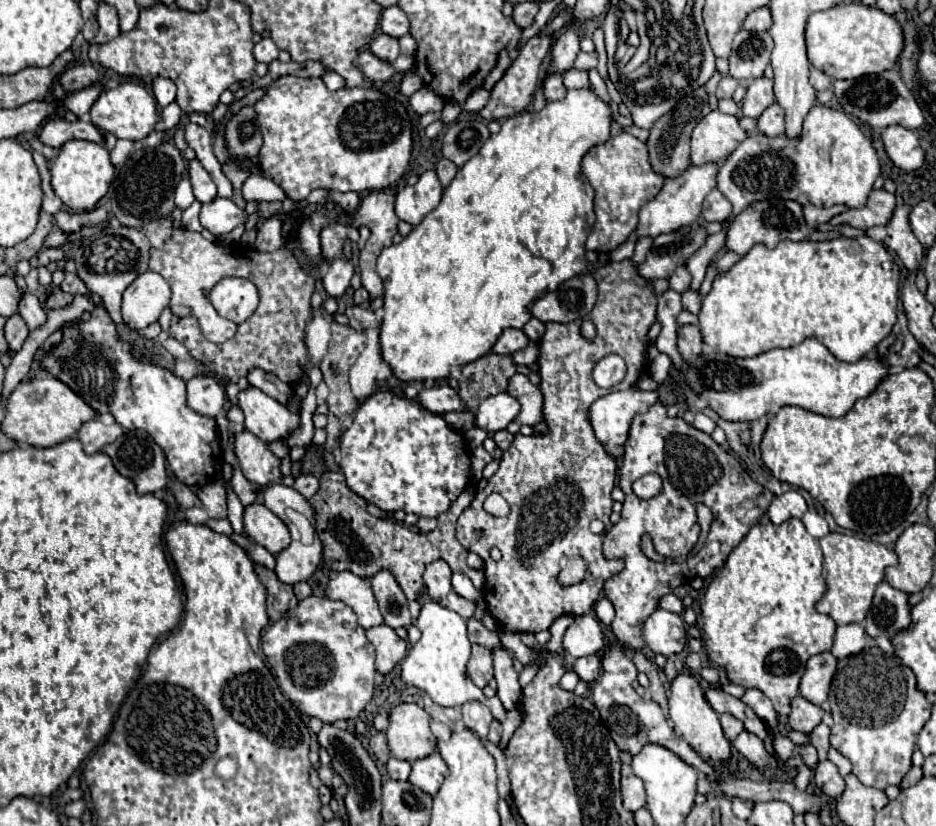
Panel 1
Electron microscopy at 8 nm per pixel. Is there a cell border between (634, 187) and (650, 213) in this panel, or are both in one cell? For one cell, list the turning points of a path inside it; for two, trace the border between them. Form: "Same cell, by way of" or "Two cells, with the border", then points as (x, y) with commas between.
Two cells, with the border (610, 253), (626, 242), (628, 237), (637, 229), (639, 210), (647, 202), (655, 199), (655, 196), (663, 188), (664, 177)

